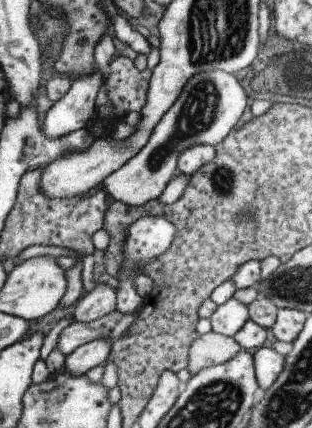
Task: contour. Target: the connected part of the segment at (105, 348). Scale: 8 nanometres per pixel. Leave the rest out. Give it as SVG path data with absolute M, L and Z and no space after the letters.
M94 339L79 346L74 352L65 356L63 372L79 377L98 365L104 366L111 351L111 344L112 342L106 339Z

